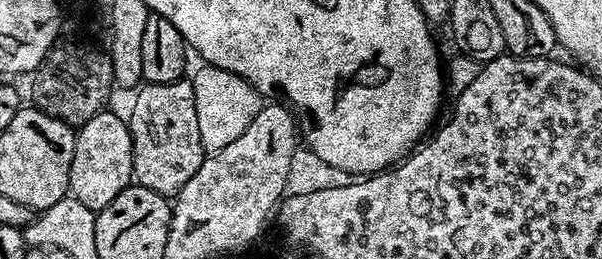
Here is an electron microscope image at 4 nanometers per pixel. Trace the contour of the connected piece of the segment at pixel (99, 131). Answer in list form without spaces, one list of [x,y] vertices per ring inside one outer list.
[[[104,108],[92,120],[77,127],[74,135],[72,168],[70,169],[69,193],[84,204],[85,208],[100,211],[108,208],[126,186],[131,185],[134,177],[134,149],[132,136],[125,117],[113,114]]]

